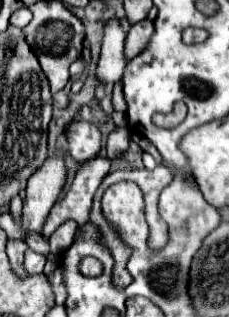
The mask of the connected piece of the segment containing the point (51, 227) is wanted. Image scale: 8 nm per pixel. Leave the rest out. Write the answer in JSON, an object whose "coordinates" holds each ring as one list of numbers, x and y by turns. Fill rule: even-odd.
{"coordinates":[[94,158,92,162,86,162,80,166,70,190,62,200,58,200,48,216,48,222,44,222,44,238,48,240,54,232,66,220,86,222,92,208,92,198,102,182,102,178,110,172,111,160,108,158]]}

